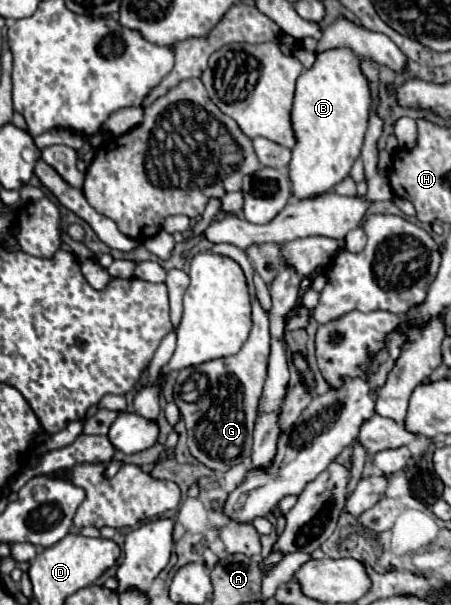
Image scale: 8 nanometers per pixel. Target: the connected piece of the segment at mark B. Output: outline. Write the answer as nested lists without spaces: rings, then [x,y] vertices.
[[[330,49],[316,55],[312,69],[302,71],[296,81],[292,107],[292,129],[296,145],[288,165],[292,193],[298,199],[310,199],[330,193],[348,177],[356,157],[362,151],[364,133],[370,115],[370,89],[360,73],[358,57],[350,49]]]

